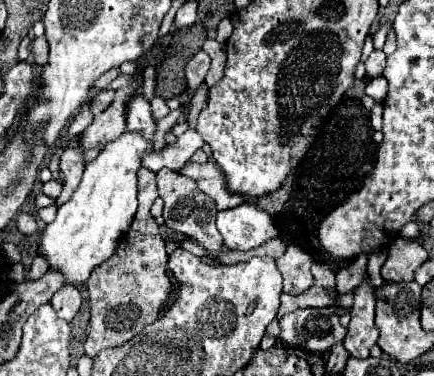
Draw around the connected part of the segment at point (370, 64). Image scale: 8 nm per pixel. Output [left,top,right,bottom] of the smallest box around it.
[365,50,387,78]

